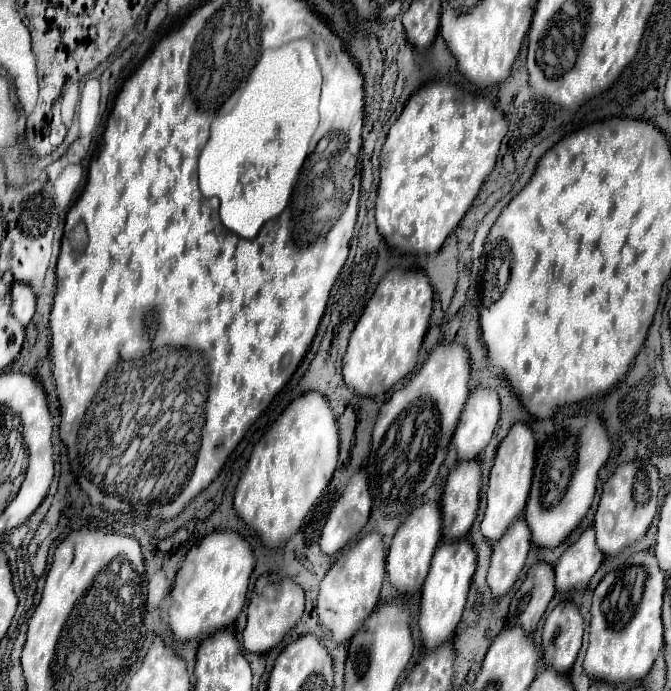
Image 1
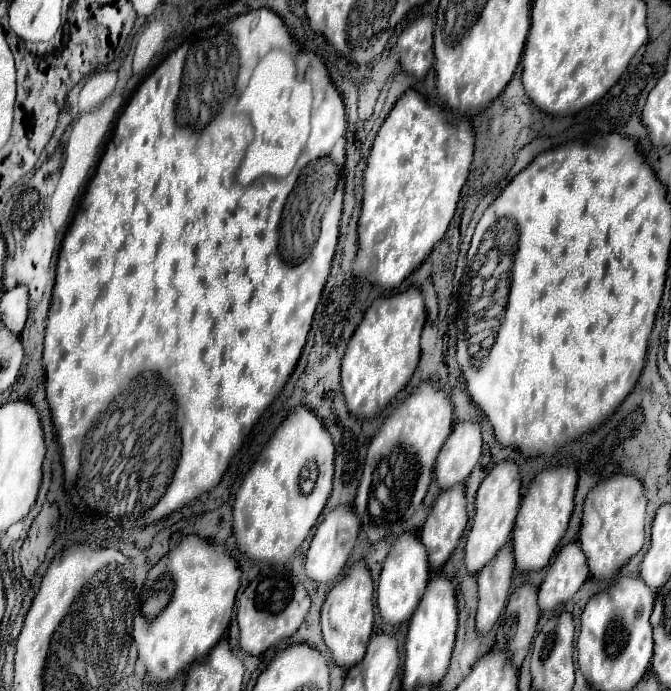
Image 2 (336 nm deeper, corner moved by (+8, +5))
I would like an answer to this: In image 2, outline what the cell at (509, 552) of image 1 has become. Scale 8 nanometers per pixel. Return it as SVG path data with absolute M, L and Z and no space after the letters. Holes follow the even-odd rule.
M502 546L492 562L488 562L478 574L478 612L476 612L476 630L480 634L490 632L490 628L500 618L514 572L514 554L512 546Z

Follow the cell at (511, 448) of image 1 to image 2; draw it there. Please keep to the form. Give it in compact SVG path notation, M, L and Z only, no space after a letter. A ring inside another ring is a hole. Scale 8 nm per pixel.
M504 460L488 472L488 476L482 480L482 484L476 492L474 524L468 532L466 552L464 552L466 568L470 574L476 574L480 568L484 568L496 556L496 552L506 542L510 542L510 534L514 528L518 506L520 506L520 468L514 462Z

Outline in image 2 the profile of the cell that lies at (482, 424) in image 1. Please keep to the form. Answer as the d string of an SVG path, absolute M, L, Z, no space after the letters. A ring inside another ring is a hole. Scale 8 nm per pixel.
M474 420L454 424L452 434L444 442L436 458L436 482L442 490L466 482L482 454L482 432Z

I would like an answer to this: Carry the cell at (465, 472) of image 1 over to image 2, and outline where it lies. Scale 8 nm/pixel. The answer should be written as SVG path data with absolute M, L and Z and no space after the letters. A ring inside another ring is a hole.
M464 484L444 490L436 500L420 532L432 568L442 568L454 552L468 522Z

